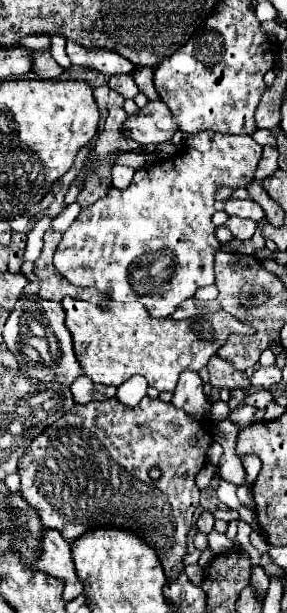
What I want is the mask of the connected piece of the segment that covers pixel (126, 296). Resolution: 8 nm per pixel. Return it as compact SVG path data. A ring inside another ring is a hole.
M201 131L197 134L189 134L185 139L184 149L181 153L177 153L177 155L173 155L169 159L163 159L163 161L157 161L157 163L151 163L151 165L145 165L145 167L137 169L135 175L133 175L133 181L131 181L131 185L127 189L111 187L105 197L101 197L93 205L81 209L79 217L63 233L63 239L61 239L61 243L59 243L57 251L55 251L55 257L53 257L55 269L67 281L71 281L77 287L93 287L93 289L109 295L109 299L113 299L113 301L139 301L139 303L143 303L147 307L151 317L169 317L177 309L177 305L181 301L193 297L199 287L211 285L215 281L213 259L215 259L215 253L221 249L221 243L215 237L215 225L211 221L211 217L215 213L215 193L219 189L223 189L223 187L233 189L233 191L241 189L241 187L247 189L247 185L251 185L255 181L255 169L257 169L257 163L261 159L261 153L263 153L263 147L257 145L251 135L231 135L231 133L217 133L217 131Z

